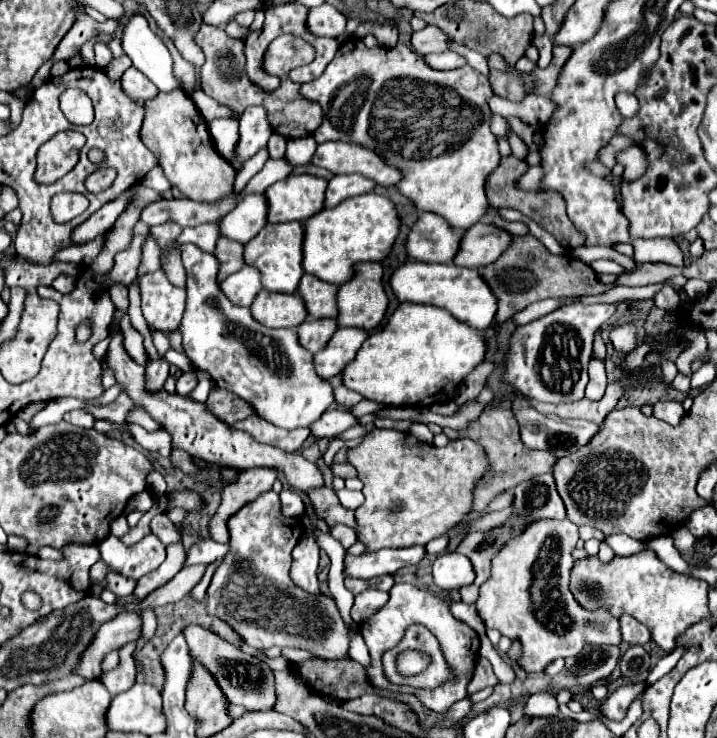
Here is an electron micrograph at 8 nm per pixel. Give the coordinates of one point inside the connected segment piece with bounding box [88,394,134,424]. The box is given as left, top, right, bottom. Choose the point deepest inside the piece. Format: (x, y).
(117, 411)

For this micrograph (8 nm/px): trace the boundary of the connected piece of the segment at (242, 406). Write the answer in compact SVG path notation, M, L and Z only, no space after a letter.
M222 388L210 390L210 396L206 400L206 408L212 414L220 416L220 420L226 424L236 424L238 420L244 420L254 414L254 408L246 400L234 396L228 390L222 390Z

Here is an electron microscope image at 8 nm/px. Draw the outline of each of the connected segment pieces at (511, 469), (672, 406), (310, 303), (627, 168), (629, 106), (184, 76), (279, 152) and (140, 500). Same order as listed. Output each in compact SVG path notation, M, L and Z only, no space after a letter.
M502 402L500 406L488 404L484 408L484 412L480 414L480 418L470 422L466 430L444 428L444 434L450 440L468 436L468 438L476 440L478 444L482 444L486 454L488 454L488 460L490 460L492 468L490 468L490 474L486 474L482 478L482 482L478 484L478 488L474 492L474 510L484 510L494 500L494 496L498 496L500 492L506 492L506 490L514 490L520 482L524 482L528 478L534 478L536 474L552 472L552 466L558 460L550 450L532 450L532 448L524 446L524 442L520 442L520 428L518 428L518 422L512 414L510 402Z
M658 401L658 404L654 404L654 416L672 424L672 426L676 426L684 416L684 408L680 402Z
M304 274L298 286L298 294L304 298L308 314L312 318L336 318L338 316L336 292L338 292L338 286L320 282L318 278L312 278L310 274Z
M630 146L616 154L616 162L624 166L624 178L636 180L646 170L646 156L638 146Z
M620 92L615 97L615 103L623 117L632 118L640 108L637 98L632 93Z
M166 42L166 46L170 48L170 54L174 58L174 74L180 76L180 80L186 84L186 88L194 92L194 88L196 88L196 72L192 68L192 64L184 62L184 58L180 56L180 52L174 48L172 42Z
M272 134L268 140L270 158L282 158L286 154L286 144L288 144L288 138L280 138L280 134Z
M142 490L132 498L130 509L124 516L127 517L130 512L148 512L152 506L154 506L154 494L150 490Z

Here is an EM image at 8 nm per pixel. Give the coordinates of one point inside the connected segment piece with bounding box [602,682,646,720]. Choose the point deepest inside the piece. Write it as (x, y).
(615, 707)

